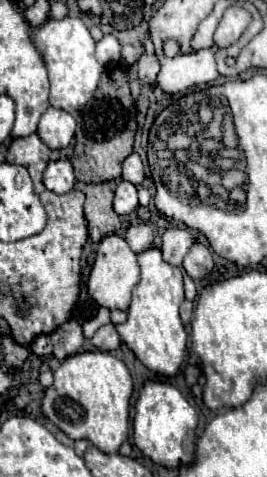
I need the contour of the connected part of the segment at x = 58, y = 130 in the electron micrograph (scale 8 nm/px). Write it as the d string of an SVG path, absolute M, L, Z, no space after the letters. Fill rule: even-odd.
M50 107L38 123L38 135L50 149L66 149L74 137L76 121L72 113Z

